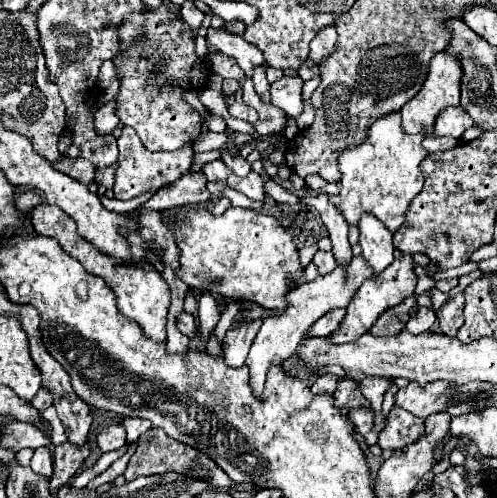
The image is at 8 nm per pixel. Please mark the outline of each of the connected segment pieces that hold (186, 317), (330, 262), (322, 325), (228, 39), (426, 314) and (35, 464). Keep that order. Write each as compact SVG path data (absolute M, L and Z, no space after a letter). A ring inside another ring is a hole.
M184 312L184 314L180 314L180 316L178 316L176 326L178 326L178 330L180 330L182 334L186 334L188 338L192 338L192 336L194 336L194 332L196 332L194 316L192 316L192 314L188 314L188 312Z
M318 250L312 262L316 264L316 268L318 268L320 274L328 274L328 272L332 272L332 270L336 268L336 260L334 260L334 256L332 256L330 252L322 252L322 250Z
M336 308L336 310L330 310L328 314L324 314L320 320L316 320L312 326L310 326L310 332L306 332L306 338L314 338L314 336L328 336L332 334L334 330L338 330L342 318L344 318L346 310L344 308Z
M210 28L206 40L212 46L216 46L222 54L234 58L248 78L252 78L254 66L266 66L266 60L262 56L262 52L254 44L246 42L242 36L234 36L226 30L212 30Z
M421 307L417 310L416 314L408 320L406 328L412 334L422 334L426 330L430 330L430 326L436 322L436 314L433 309Z
M38 448L34 452L34 458L32 458L30 466L36 474L42 474L42 476L50 478L52 476L52 454L50 454L50 450L48 448Z

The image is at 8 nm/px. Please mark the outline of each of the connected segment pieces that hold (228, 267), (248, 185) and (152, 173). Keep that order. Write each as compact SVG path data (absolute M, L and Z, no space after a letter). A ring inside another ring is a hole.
M192 206L174 214L172 232L176 246L180 248L178 278L182 278L188 288L210 292L222 298L246 298L246 302L258 302L258 306L278 312L286 310L286 294L292 290L290 282L296 282L304 268L298 262L298 250L290 234L278 224L274 216L246 208L228 208L224 214L214 216L206 206Z
M250 172L250 174L244 176L244 178L240 178L240 176L236 176L236 174L230 174L230 178L226 180L226 184L228 184L230 188L246 194L246 196L252 198L252 200L264 200L264 196L266 196L266 194L264 194L264 182L262 182L260 174L256 174L256 172Z
M128 126L122 128L122 136L118 138L118 150L120 150L120 158L118 158L120 166L116 170L116 184L114 184L114 196L118 200L130 200L140 196L142 192L160 190L162 186L168 186L170 182L178 180L182 174L190 170L192 156L194 156L192 144L186 144L174 152L150 152L144 148L136 130Z

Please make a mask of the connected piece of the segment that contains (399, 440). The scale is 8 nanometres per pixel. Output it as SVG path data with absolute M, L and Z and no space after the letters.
M394 406L388 414L386 426L380 432L378 444L382 448L402 448L404 442L416 440L422 432L422 420L414 418L414 414L402 410L400 406Z

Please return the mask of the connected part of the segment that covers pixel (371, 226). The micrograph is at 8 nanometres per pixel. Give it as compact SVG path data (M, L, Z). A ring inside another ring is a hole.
M362 214L358 230L358 244L362 248L362 256L374 268L374 272L380 274L394 260L392 232L374 214Z

